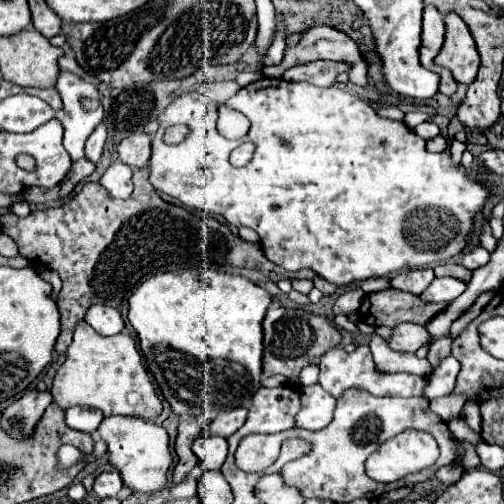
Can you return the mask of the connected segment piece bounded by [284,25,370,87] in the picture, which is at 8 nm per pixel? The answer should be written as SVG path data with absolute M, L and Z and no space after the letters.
M314 27L306 29L302 33L302 41L298 47L292 49L294 53L286 51L284 63L288 67L294 65L304 65L312 63L318 59L330 59L330 61L352 61L352 71L350 71L350 81L356 83L358 87L368 87L368 73L366 73L366 63L362 63L362 55L358 51L358 43L346 35L344 31L338 31L336 27Z

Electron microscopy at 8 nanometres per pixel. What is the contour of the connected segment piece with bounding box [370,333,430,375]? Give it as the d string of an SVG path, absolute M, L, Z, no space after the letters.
M378 333L370 335L370 349L374 355L374 361L378 365L378 369L382 369L384 373L396 373L396 371L406 371L406 373L418 373L418 375L430 375L430 367L428 361L418 359L414 355L408 353L398 353L392 351L388 345L388 339L380 337Z

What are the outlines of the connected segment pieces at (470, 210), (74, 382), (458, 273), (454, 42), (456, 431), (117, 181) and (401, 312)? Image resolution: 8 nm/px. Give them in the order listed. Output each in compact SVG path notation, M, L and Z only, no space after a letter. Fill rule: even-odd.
M262 77L246 87L242 87L232 99L228 99L224 103L230 109L240 111L242 115L246 115L250 119L250 131L246 133L244 141L252 141L256 145L254 157L248 165L244 167L232 167L230 165L230 151L238 145L238 141L228 141L224 139L218 129L216 129L216 119L218 119L218 103L210 101L208 97L200 95L200 93L184 93L180 97L176 97L166 109L164 113L158 117L160 129L156 131L154 139L152 139L152 157L150 157L150 183L154 185L156 191L166 193L174 199L178 199L180 203L188 205L188 207L196 207L202 211L210 211L210 213L218 213L222 215L228 223L236 225L236 227L252 227L258 235L260 235L260 247L262 253L268 261L276 263L278 267L286 269L286 271L298 271L298 269L312 269L316 271L320 277L324 277L328 283L334 285L348 285L354 281L364 281L364 279L372 279L372 277L384 277L390 275L392 271L402 271L402 269L414 269L414 267L426 267L430 263L436 261L446 261L458 253L462 253L462 249L468 245L468 237L472 233L472 219L474 215L482 209L486 197L488 197L488 189L486 185L482 185L480 181L472 179L470 173L464 167L454 167L452 159L448 153L430 153L426 149L426 143L422 137L418 137L412 129L408 129L404 123L400 121L390 121L380 117L368 103L360 101L358 97L338 89L338 87L328 87L328 89L320 89L312 83L292 83L292 81L284 81L284 79L268 79ZM176 123L184 123L190 133L186 135L186 139L178 145L166 145L162 141L164 129Z
M80 321L74 331L74 339L68 347L66 361L58 369L52 385L54 403L68 409L74 405L100 409L108 415L138 415L154 419L162 411L162 401L156 395L152 381L142 365L142 357L134 339L122 331L112 337L100 337L86 321Z
M460 263L436 265L434 273L436 273L436 277L440 277L440 275L452 275L452 277L458 277L460 281L464 281L464 283L468 283L468 277L472 277L472 271L466 269L464 265L460 265Z
M448 13L444 17L446 35L440 53L436 55L436 63L448 67L452 75L456 75L458 83L472 83L476 79L480 67L480 55L476 51L476 43L470 35L468 25L456 15Z
M460 417L448 422L448 427L457 439L464 439L474 446L481 442L480 434L476 434Z
M116 161L100 179L100 185L116 199L128 199L132 195L132 167Z
M390 287L378 293L368 293L364 297L360 307L360 321L372 327L396 327L406 321L416 321L424 325L446 307L446 303L428 303L418 295Z

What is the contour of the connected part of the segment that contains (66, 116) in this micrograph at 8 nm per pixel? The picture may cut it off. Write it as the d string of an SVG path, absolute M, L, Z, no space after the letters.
M60 71L60 81L56 83L56 89L58 89L58 93L62 95L62 101L64 101L64 109L60 113L56 113L56 117L60 117L60 121L64 125L64 147L70 153L72 161L78 161L78 159L84 157L86 139L94 133L94 129L104 119L100 95L98 95L96 85L86 83L80 77L76 77L74 73L68 73L68 71Z

